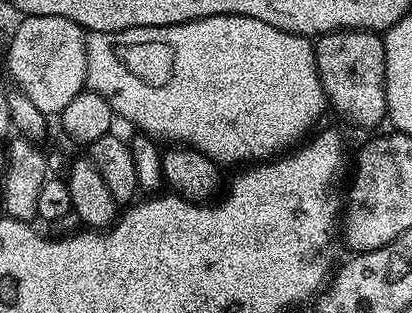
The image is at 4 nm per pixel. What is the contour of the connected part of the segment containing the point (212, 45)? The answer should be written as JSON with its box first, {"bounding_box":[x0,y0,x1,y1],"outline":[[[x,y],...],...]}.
{"bounding_box":[85,16,329,166],"outline":[[[206,16],[200,20],[190,20],[184,24],[130,28],[120,32],[87,32],[85,39],[87,41],[86,87],[106,98],[109,106],[113,106],[116,117],[120,121],[128,120],[129,123],[136,124],[139,127],[136,129],[142,135],[150,136],[156,141],[171,140],[167,142],[178,142],[188,148],[195,148],[220,166],[226,166],[226,164],[247,166],[252,162],[266,162],[296,147],[316,127],[314,124],[318,122],[319,115],[325,110],[328,111],[329,108],[327,96],[323,93],[321,86],[321,78],[317,74],[314,43],[308,37],[298,36],[285,30],[277,30],[277,26],[269,26],[269,22],[261,22],[257,18]]]}

